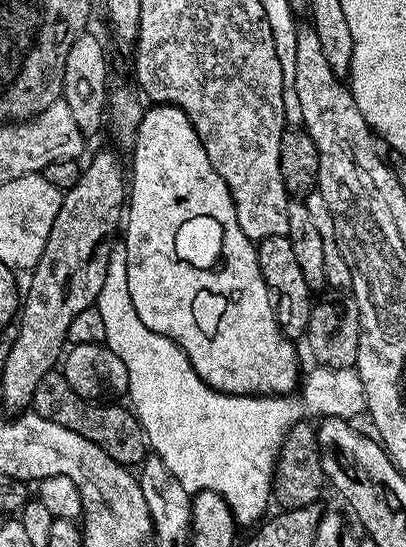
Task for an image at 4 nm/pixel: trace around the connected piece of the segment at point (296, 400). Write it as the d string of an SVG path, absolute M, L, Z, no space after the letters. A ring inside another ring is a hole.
M126 243L111 245L109 270L105 270L105 282L101 286L97 307L101 319L105 321L106 346L121 358L128 370L126 395L131 396L130 407L143 427L143 433L147 435L150 451L159 456L169 470L173 470L173 478L177 478L187 492L216 492L218 496L226 498L231 513L240 525L258 525L268 515L267 503L270 505L273 500L273 473L279 451L288 430L297 421L336 416L351 422L356 419L354 416L364 415L367 406L365 386L361 386L361 378L354 368L312 367L312 372L302 377L297 394L286 396L227 396L210 388L173 341L149 330L149 326L137 318L137 310L133 310L133 298L129 298Z

